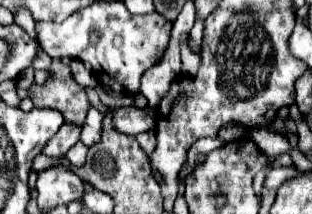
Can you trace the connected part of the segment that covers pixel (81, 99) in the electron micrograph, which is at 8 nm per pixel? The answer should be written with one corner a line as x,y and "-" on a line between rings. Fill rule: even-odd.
54,74
42,86
30,86
30,98
36,108
54,108
64,116
66,124
82,126
88,112
88,98
70,74

